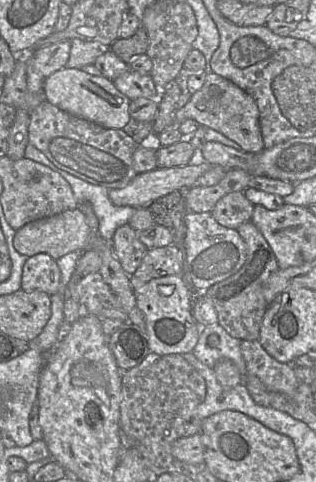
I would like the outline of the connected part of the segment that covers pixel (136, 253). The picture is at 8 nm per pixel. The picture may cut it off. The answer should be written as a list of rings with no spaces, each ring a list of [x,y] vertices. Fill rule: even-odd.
[[[127,223],[117,228],[111,239],[115,257],[130,276],[138,269],[148,250],[139,240],[137,233]]]

